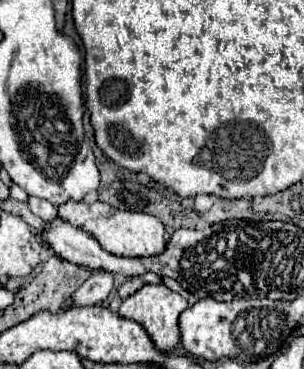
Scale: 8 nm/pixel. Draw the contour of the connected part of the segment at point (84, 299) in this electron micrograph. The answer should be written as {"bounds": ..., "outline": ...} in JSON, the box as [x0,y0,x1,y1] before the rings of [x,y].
{"bounds":[73,270,113,306],"outline":[[[95,270],[73,294],[73,304],[75,306],[101,304],[103,300],[107,300],[111,288],[113,288],[113,274],[107,270]]]}

